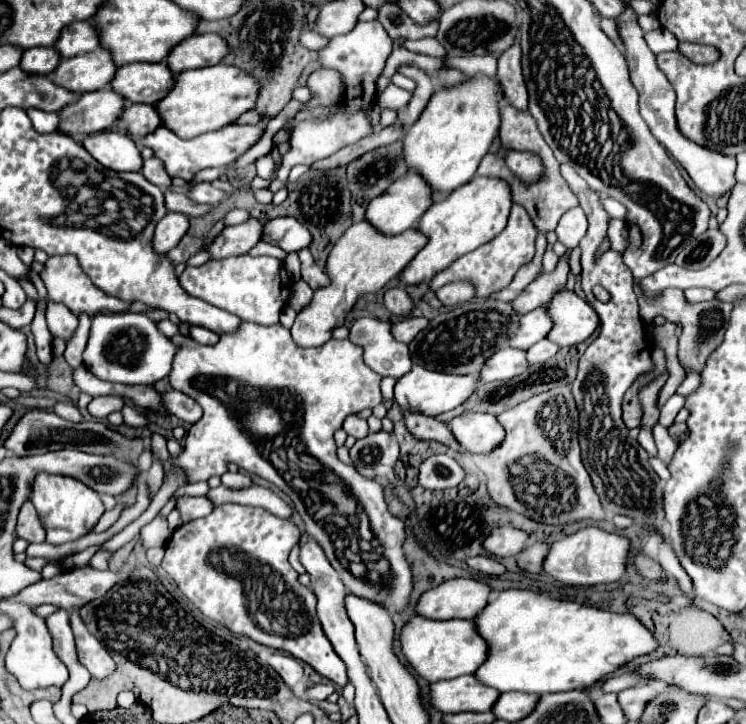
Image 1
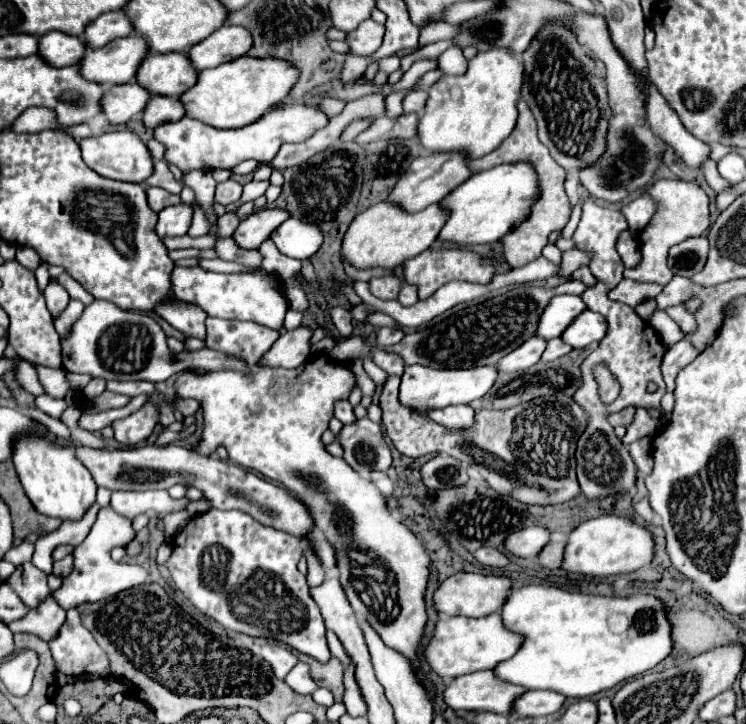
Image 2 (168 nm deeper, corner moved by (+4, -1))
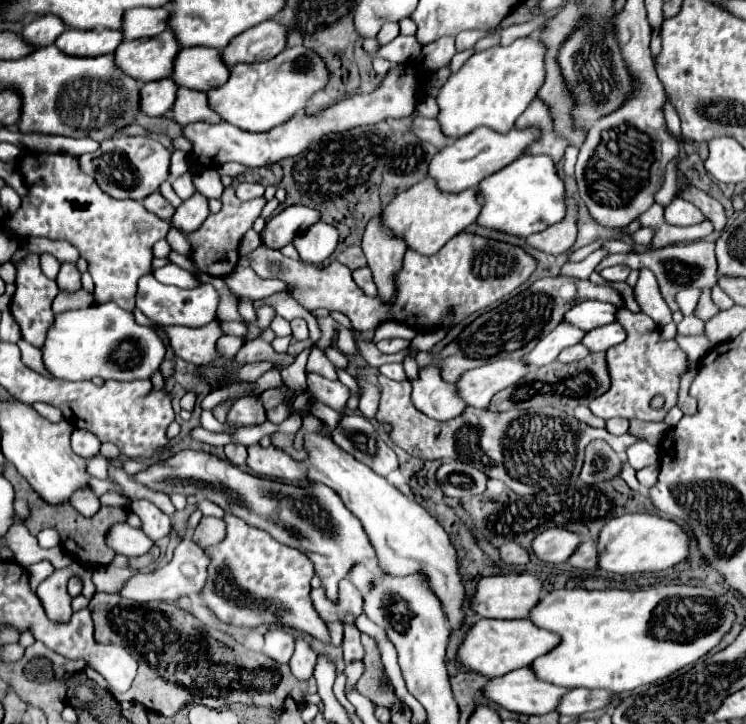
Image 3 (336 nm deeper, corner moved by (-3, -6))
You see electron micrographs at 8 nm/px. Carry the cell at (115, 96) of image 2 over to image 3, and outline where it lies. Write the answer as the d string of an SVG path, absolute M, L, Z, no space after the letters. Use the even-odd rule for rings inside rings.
M171 77L161 79L161 81L151 81L143 83L141 89L141 109L149 117L161 117L171 111L175 97L177 97L177 85Z

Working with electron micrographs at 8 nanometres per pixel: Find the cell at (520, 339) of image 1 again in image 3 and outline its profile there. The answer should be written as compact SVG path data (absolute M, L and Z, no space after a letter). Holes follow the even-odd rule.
M583 301L575 305L567 315L565 321L571 321L571 325L577 325L583 331L597 329L601 325L609 325L617 321L617 305L611 303L599 303L599 301Z

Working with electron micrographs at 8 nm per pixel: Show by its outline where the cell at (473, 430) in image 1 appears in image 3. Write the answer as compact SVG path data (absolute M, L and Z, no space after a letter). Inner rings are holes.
M427 365L419 367L417 379L411 379L413 405L431 419L449 421L463 413L465 401L453 391L453 383L441 377L441 371Z

